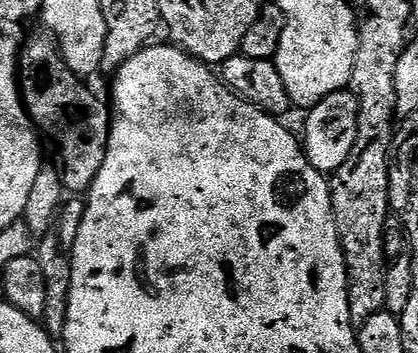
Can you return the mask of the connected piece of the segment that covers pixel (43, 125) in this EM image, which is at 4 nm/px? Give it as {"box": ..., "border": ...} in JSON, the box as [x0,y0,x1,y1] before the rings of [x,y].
{"box":[17,26,111,194],"border":[[[43,26],[30,31],[21,41],[21,52],[17,55],[17,79],[21,85],[21,100],[25,103],[25,112],[33,121],[34,128],[46,141],[53,143],[57,151],[55,167],[61,173],[62,186],[69,194],[85,194],[95,182],[99,174],[99,166],[105,157],[107,142],[109,141],[109,126],[111,112],[97,101],[97,96],[88,88],[88,83],[82,77],[76,76],[61,57],[61,48],[57,44],[57,37],[51,30]]]}

